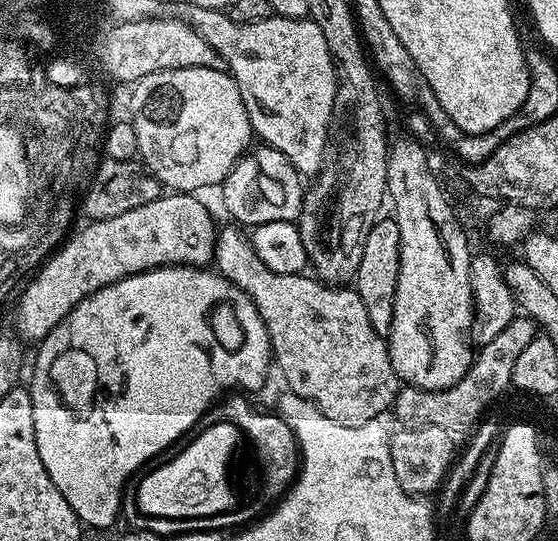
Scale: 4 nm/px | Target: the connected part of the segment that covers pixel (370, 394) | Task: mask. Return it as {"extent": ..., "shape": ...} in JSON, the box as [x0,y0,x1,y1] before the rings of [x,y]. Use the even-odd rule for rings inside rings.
{"extent":[216,225,400,427],"shape":[[[223,225],[218,232],[216,269],[256,304],[269,333],[277,369],[279,366],[287,384],[285,387],[302,399],[315,402],[326,416],[344,427],[362,427],[377,421],[380,414],[387,413],[393,407],[400,389],[400,379],[392,368],[387,341],[372,328],[358,292],[348,286],[324,283],[305,273],[272,272],[264,260],[256,256],[256,248],[250,243],[250,234],[237,225],[229,225]]]}

